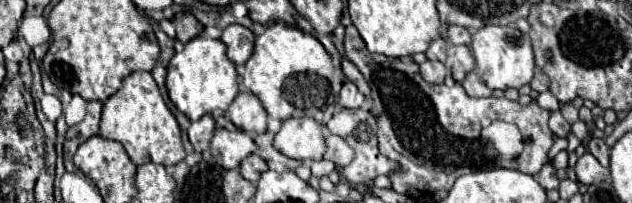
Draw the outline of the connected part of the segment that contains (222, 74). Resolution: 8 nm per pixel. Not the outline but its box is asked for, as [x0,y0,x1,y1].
[167,37,239,121]

